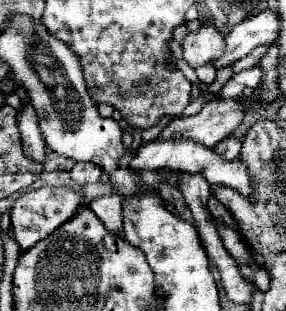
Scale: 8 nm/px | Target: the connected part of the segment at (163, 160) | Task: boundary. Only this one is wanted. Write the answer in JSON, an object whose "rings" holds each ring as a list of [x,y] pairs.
{"rings":[[[153,140],[153,142],[149,142],[149,144],[145,144],[137,150],[137,154],[135,154],[135,158],[131,160],[129,166],[137,168],[137,170],[157,170],[157,168],[167,166],[167,168],[175,168],[175,170],[181,170],[181,172],[201,172],[207,178],[209,184],[223,184],[223,186],[239,190],[245,196],[251,194],[251,180],[247,176],[247,168],[239,160],[227,162],[225,158],[217,156],[211,148],[205,148],[205,146],[195,144],[191,140],[185,140],[185,142]]]}

